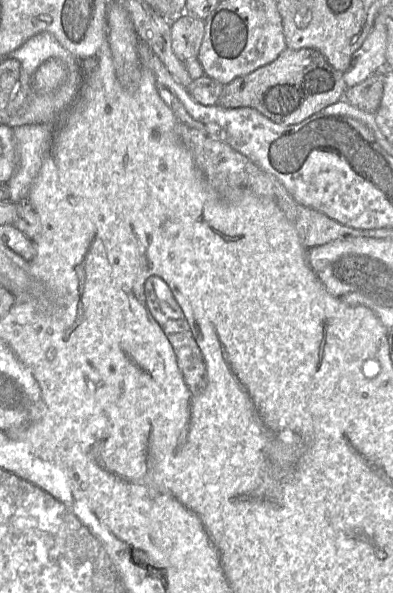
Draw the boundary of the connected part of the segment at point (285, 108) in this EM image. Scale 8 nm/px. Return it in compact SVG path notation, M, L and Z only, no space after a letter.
M286 48L274 61L225 84L216 104L224 108L251 107L275 123L295 125L343 99L347 89L348 87L343 80L343 72L334 69L318 50Z

